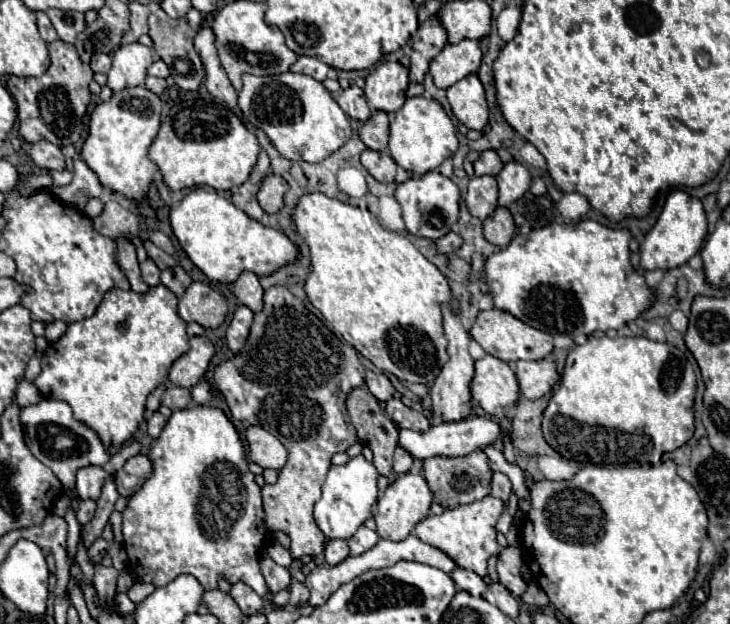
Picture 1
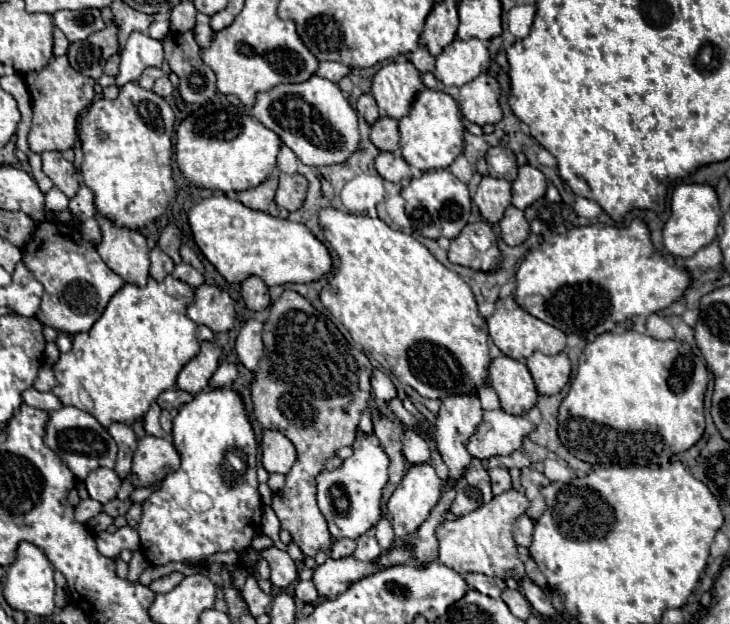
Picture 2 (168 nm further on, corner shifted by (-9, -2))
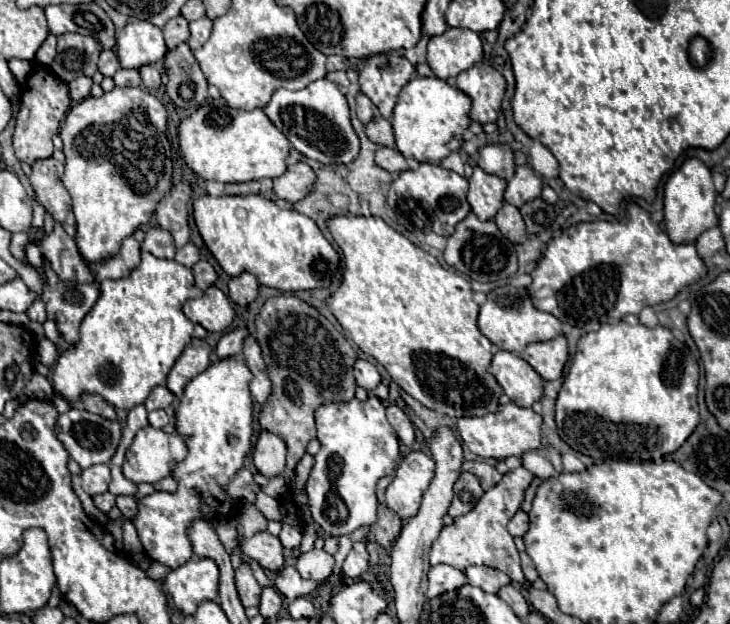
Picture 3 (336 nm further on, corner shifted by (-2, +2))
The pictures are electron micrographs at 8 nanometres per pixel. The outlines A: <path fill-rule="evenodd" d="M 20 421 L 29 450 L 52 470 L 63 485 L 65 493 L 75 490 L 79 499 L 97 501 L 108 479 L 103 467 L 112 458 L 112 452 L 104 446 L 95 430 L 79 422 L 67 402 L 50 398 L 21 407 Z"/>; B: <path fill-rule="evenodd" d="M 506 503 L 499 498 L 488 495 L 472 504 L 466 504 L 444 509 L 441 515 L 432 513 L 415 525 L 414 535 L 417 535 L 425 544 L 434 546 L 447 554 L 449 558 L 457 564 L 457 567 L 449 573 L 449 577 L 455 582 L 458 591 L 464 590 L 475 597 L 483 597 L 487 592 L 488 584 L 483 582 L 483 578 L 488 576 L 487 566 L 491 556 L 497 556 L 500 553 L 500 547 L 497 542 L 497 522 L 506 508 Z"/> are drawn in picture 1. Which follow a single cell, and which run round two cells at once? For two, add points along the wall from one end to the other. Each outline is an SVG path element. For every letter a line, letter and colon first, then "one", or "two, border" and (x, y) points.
A: two, border (102, 467), (94, 464), (81, 467), (75, 474), (74, 489)
B: two, border (457, 567), (472, 569), (483, 577)

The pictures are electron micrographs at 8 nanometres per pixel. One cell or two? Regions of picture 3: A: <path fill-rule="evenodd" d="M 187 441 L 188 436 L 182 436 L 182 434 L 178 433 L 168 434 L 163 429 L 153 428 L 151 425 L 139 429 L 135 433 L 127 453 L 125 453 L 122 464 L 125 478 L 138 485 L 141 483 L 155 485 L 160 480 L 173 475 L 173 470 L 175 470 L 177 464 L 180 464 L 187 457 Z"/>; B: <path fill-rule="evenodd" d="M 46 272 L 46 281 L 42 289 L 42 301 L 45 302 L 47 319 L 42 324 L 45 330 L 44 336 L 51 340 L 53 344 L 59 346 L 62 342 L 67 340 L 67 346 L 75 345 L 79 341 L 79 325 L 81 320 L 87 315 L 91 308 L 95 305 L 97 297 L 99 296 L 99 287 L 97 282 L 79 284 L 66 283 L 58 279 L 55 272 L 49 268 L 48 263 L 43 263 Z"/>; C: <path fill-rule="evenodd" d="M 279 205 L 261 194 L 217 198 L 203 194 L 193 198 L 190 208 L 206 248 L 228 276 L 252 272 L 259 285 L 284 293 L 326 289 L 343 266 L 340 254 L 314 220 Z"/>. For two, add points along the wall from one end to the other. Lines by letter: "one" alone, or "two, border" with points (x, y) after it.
A: one
B: two, border (48, 317), (55, 323), (61, 340)
C: one

